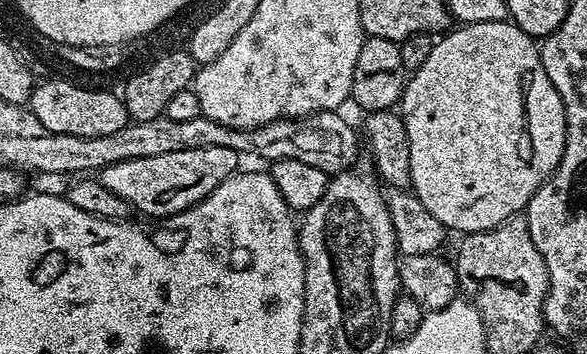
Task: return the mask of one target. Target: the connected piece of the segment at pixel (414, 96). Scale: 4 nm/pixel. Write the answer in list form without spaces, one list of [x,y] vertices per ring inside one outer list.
[[[510,21],[468,23],[448,30],[433,45],[433,53],[429,53],[425,65],[421,65],[421,69],[410,72],[407,86],[403,89],[401,114],[405,129],[409,133],[410,190],[421,201],[421,205],[425,205],[425,209],[429,209],[429,213],[433,213],[433,217],[441,221],[441,225],[448,232],[491,231],[505,220],[516,218],[526,208],[533,193],[537,193],[540,185],[557,169],[567,140],[565,105],[557,89],[553,89],[553,81],[549,81],[549,73],[545,73],[540,44],[532,36],[526,35],[516,23]]]

